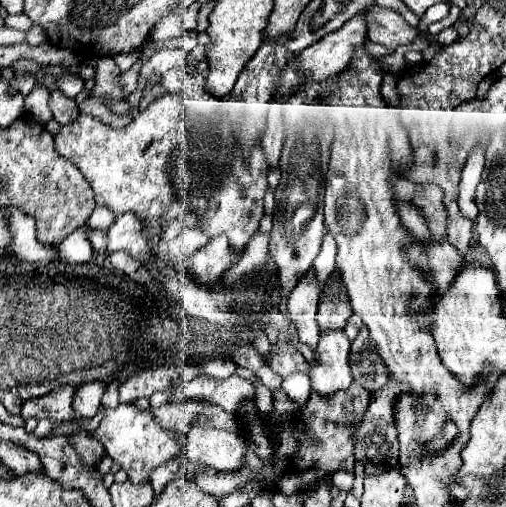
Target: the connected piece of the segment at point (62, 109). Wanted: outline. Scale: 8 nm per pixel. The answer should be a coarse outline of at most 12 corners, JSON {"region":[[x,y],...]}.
{"region":[[50,93],[53,119],[60,125],[79,115],[75,100]]}

